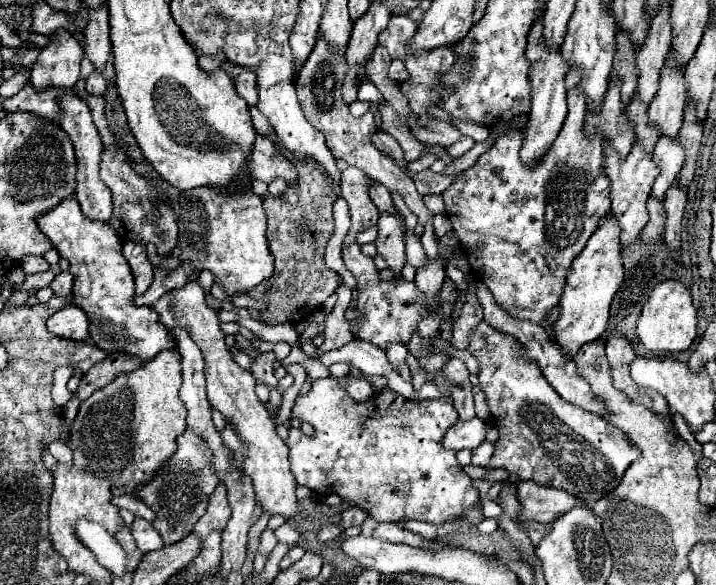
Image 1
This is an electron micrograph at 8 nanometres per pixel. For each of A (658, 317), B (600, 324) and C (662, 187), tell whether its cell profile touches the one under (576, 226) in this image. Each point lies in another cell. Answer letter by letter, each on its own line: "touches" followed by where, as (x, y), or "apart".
A: apart
B: touches (578, 255)
C: apart

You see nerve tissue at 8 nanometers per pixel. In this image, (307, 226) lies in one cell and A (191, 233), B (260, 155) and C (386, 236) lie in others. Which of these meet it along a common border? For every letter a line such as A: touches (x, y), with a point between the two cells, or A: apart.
A: touches (268, 248)
B: touches (297, 173)
C: apart

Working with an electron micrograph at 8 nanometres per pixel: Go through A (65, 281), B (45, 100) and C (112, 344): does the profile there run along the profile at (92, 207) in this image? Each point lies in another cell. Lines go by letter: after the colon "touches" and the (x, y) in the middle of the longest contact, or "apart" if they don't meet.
A: apart
B: touches (59, 104)
C: touches (86, 215)

